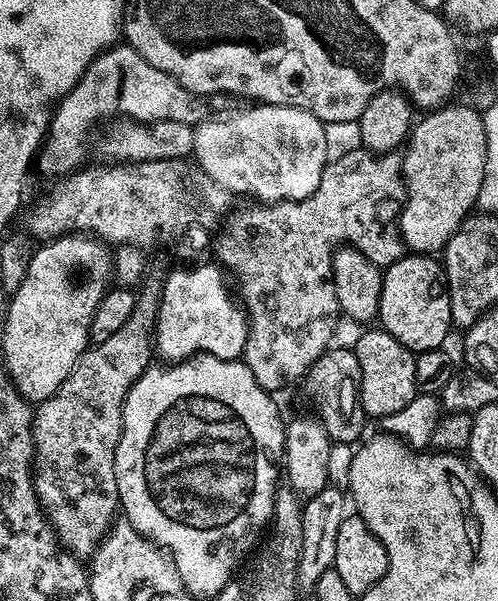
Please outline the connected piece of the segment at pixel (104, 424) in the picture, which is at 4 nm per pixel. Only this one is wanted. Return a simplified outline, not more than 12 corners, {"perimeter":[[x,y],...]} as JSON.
{"perimeter":[[161,281],[33,409],[35,494],[94,553],[120,512],[115,452],[152,364]]}

